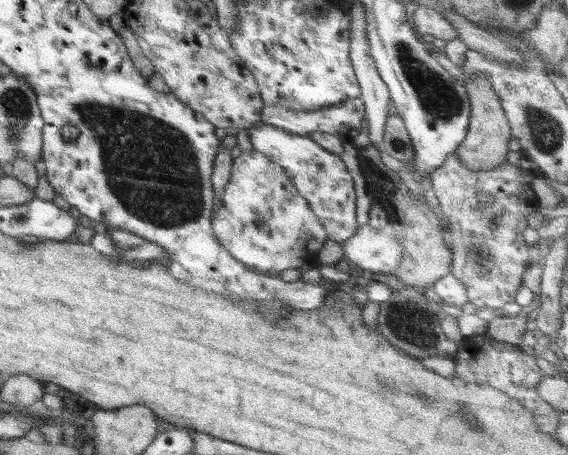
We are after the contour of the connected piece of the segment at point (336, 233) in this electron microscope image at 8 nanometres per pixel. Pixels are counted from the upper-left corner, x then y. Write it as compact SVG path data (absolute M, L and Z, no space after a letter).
M262 123L248 130L253 151L264 154L271 162L277 163L285 170L294 188L307 200L310 210L316 214L328 238L338 243L352 238L359 230L356 193L352 176L340 156L321 148L308 135L290 133Z

